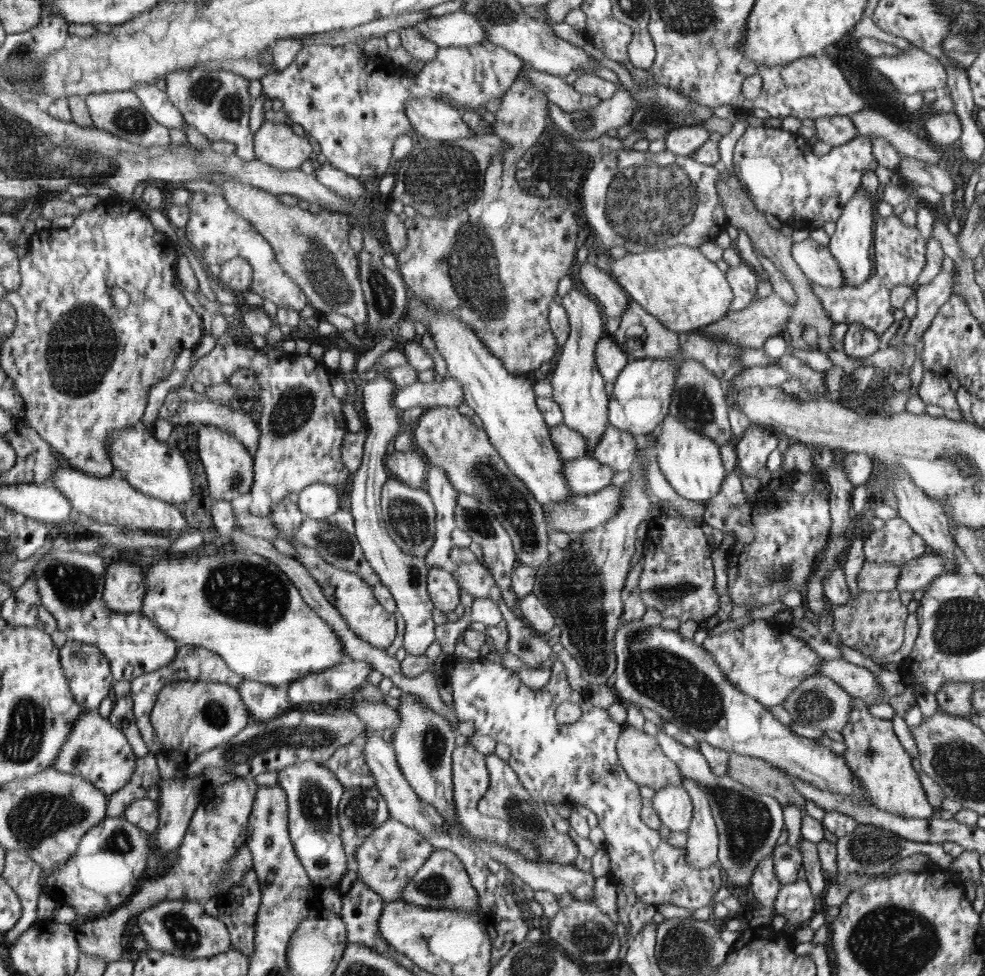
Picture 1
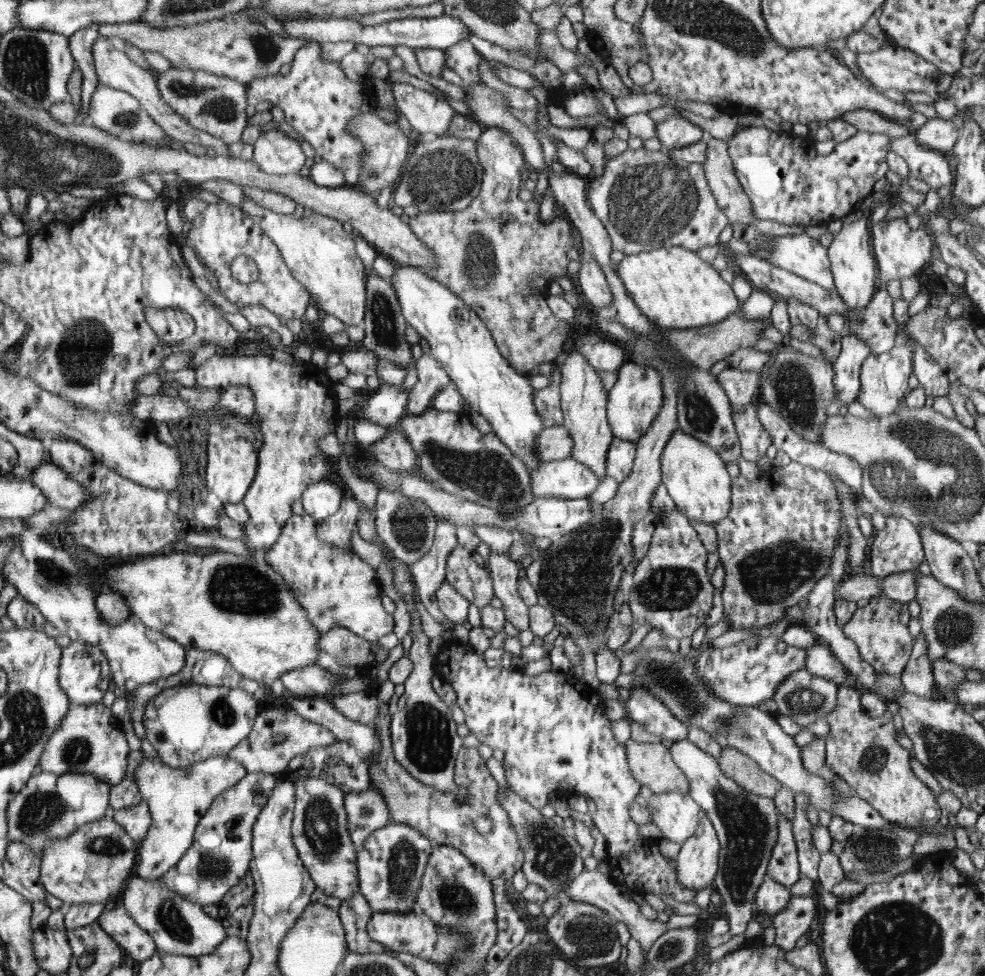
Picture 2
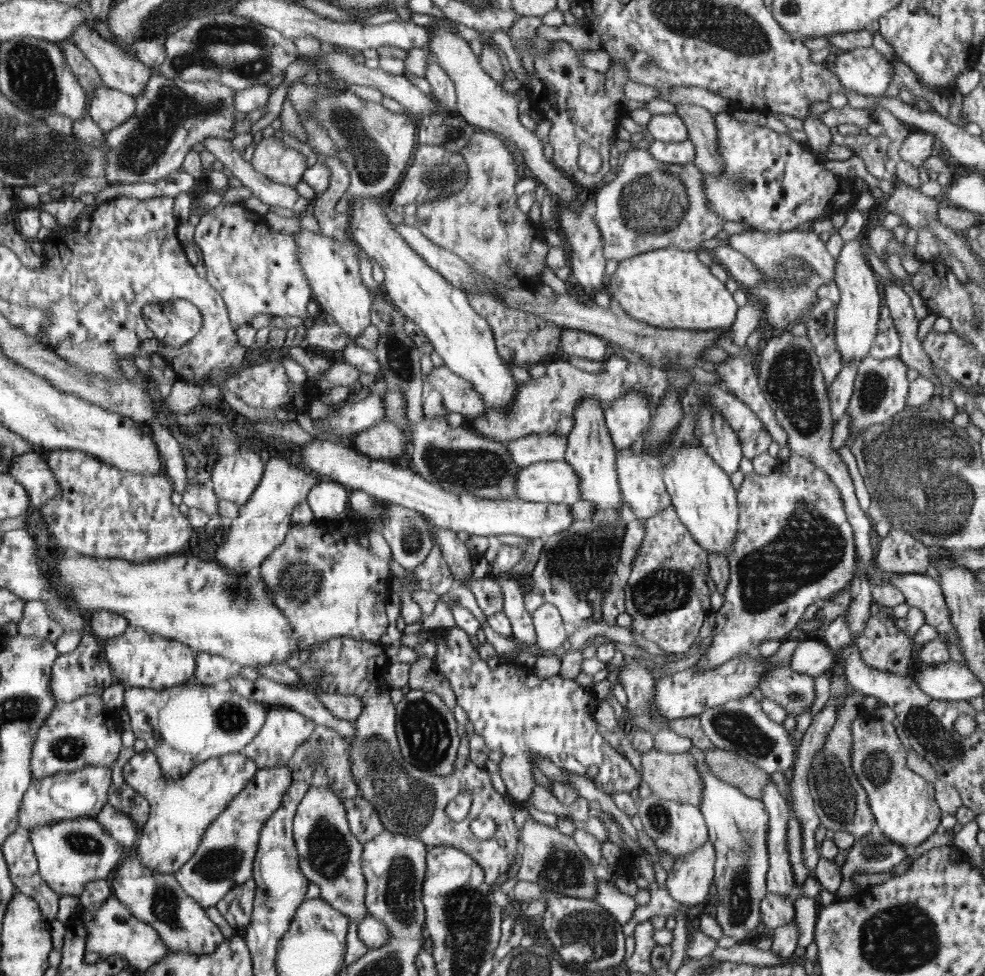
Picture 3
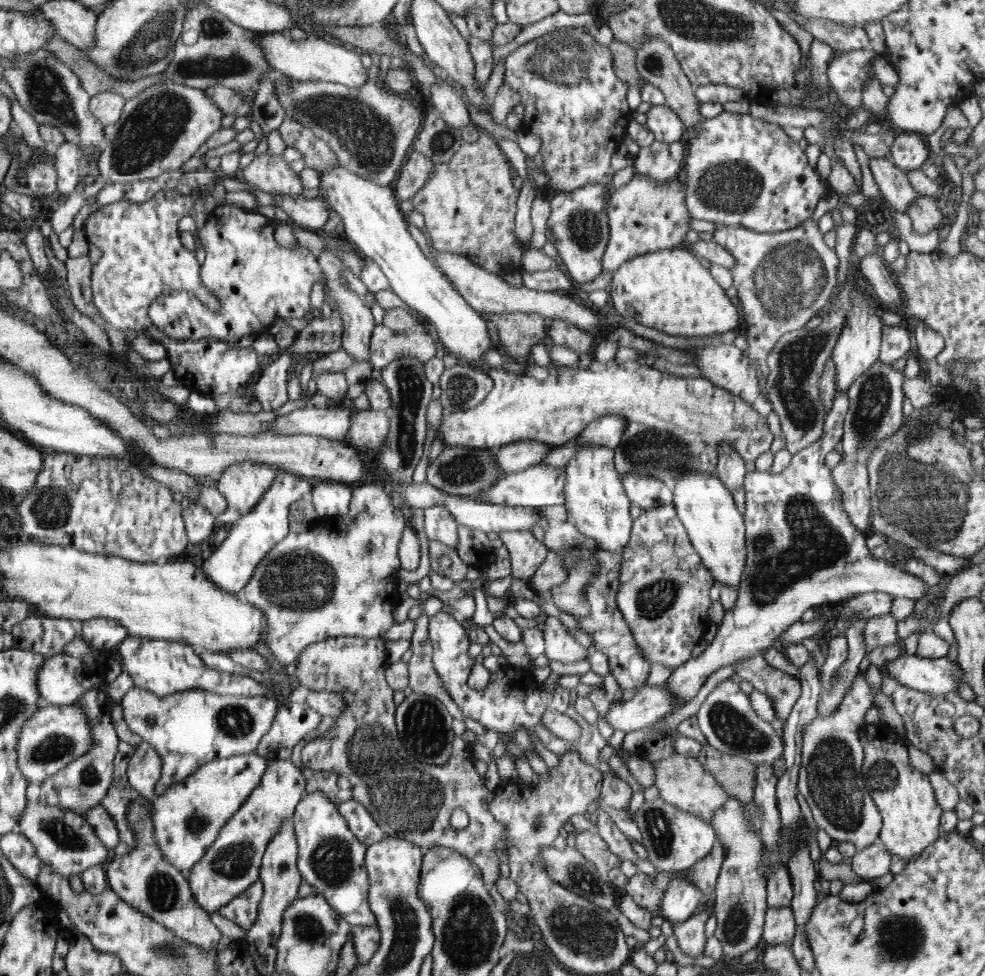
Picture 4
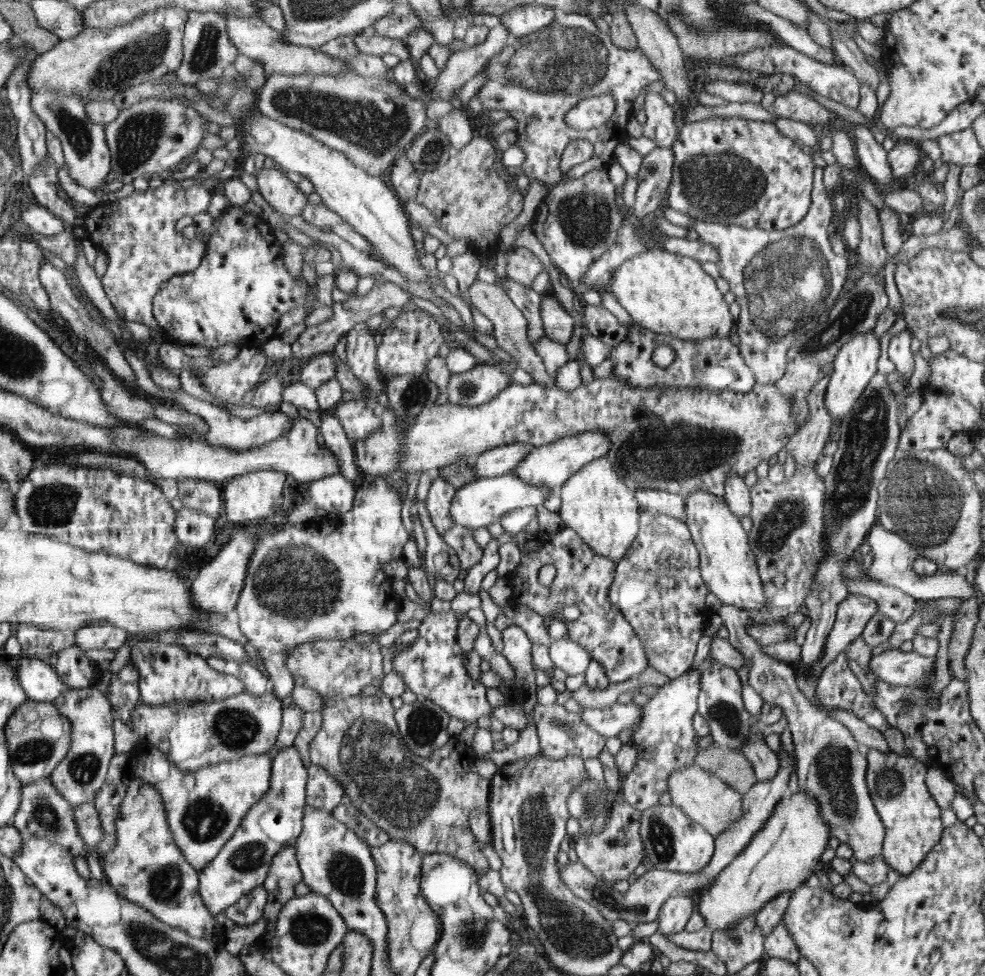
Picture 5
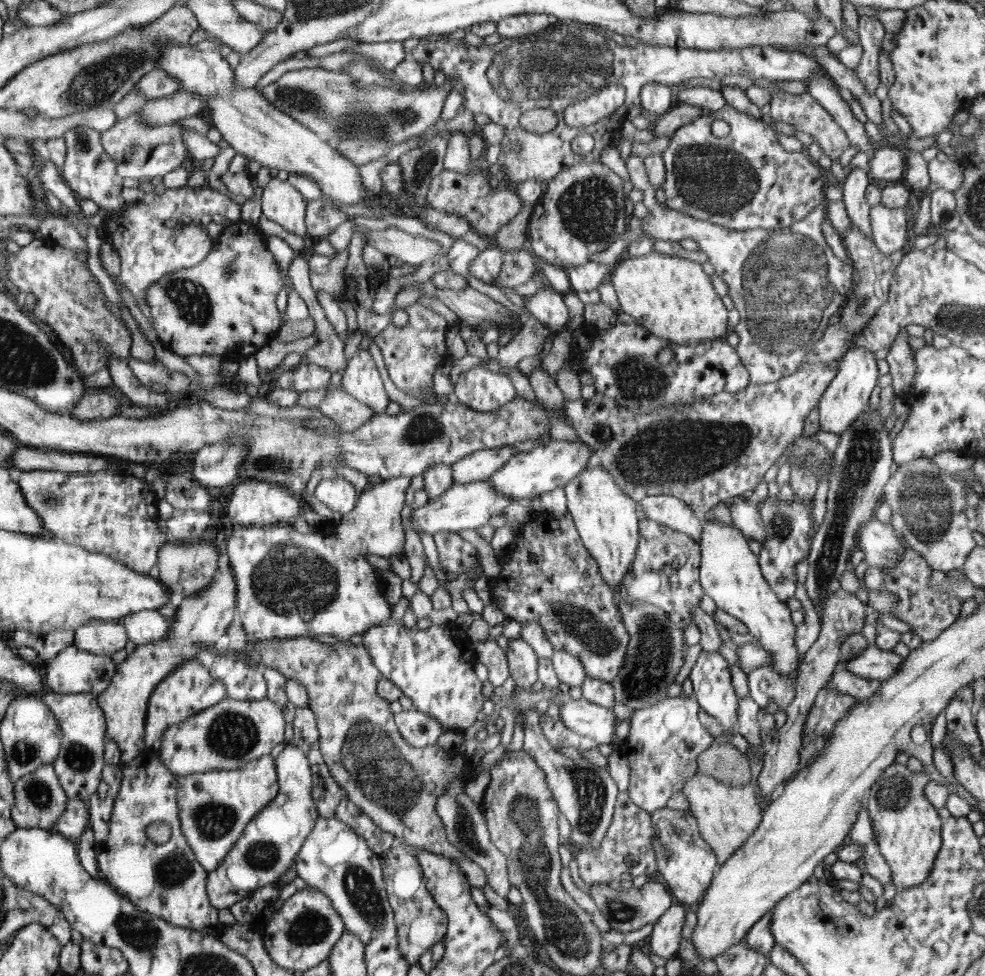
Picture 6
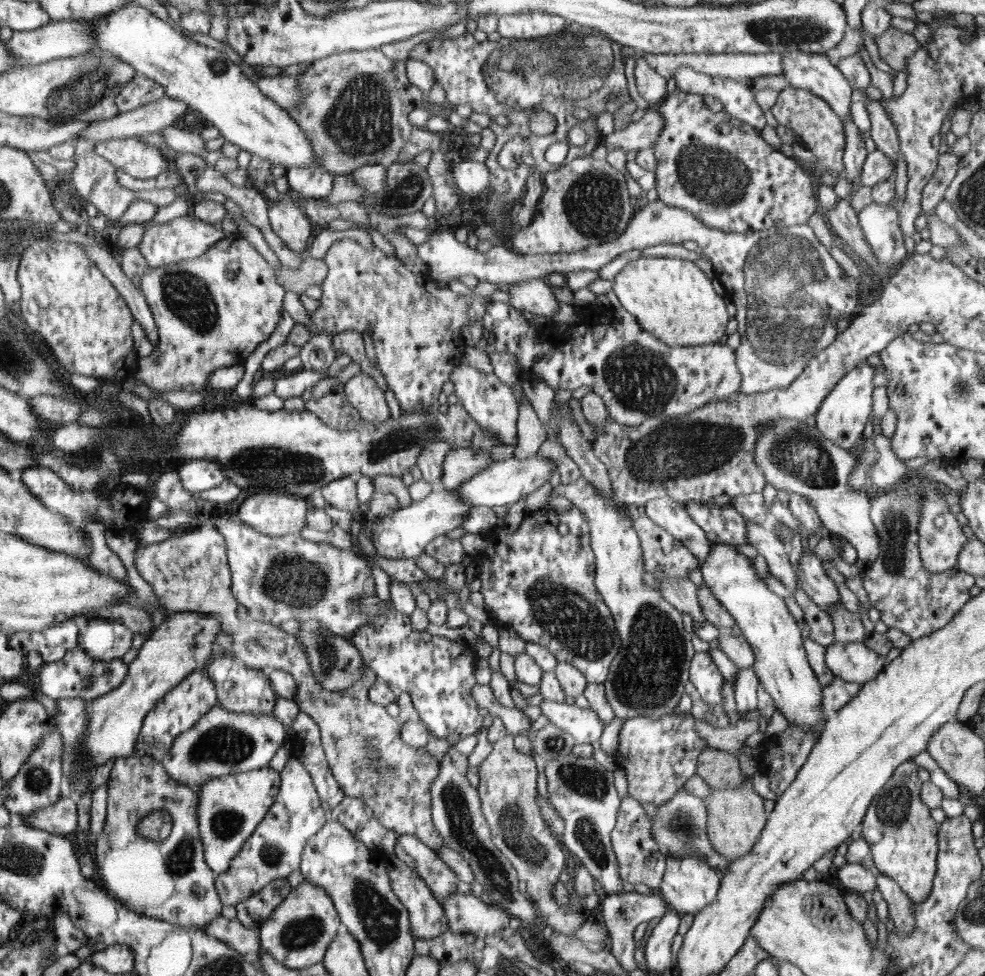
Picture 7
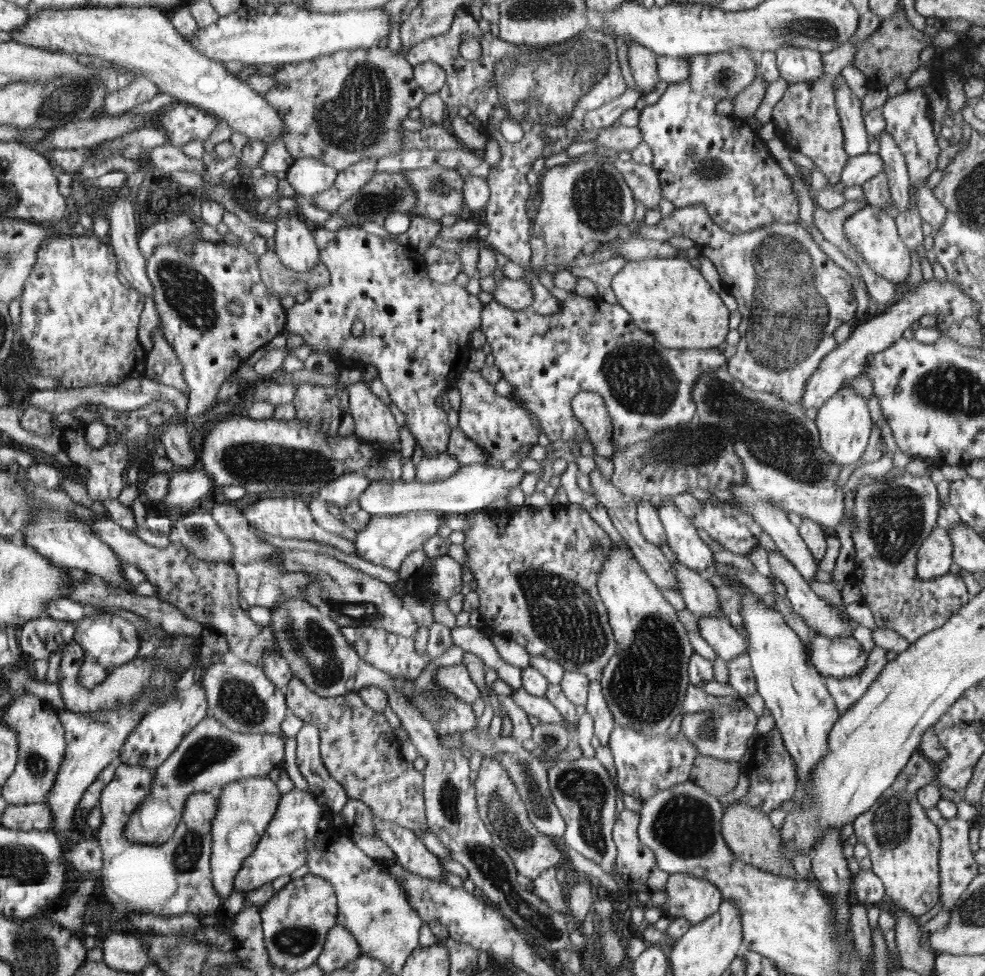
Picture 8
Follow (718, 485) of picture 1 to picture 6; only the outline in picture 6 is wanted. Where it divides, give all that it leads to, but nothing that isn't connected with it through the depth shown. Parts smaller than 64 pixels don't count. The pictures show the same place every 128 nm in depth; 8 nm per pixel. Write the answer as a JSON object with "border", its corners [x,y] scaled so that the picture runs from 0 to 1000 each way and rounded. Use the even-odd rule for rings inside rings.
{"border":[[[713,533],[715,543],[712,553],[712,602],[727,618],[729,624],[741,628],[757,639],[761,650],[768,654],[782,672],[782,682],[792,693],[798,693],[808,702],[812,673],[806,661],[806,650],[809,641],[802,632],[802,624],[794,618],[792,612],[785,607],[784,600],[773,587],[772,571],[759,559],[755,546],[747,539],[736,539],[728,534]]]}

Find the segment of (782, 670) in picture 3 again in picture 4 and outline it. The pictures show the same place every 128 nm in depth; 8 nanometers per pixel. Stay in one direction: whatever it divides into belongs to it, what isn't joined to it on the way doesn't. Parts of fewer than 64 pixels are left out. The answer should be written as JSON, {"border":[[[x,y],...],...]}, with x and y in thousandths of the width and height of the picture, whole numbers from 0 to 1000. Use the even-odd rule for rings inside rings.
{"border":[[[774,670],[749,675],[745,686],[749,696],[758,697],[763,703],[776,707],[784,718],[788,737],[801,736],[813,710],[811,693],[801,692],[780,681]]]}

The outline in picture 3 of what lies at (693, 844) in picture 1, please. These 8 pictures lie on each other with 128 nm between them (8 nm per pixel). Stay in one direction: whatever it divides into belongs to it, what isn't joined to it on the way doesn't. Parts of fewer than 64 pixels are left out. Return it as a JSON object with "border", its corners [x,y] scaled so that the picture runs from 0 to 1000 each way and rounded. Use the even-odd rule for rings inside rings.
{"border":[[[719,861],[698,877],[685,882],[677,893],[676,912],[680,918],[698,929],[715,924],[725,902],[726,869]]]}

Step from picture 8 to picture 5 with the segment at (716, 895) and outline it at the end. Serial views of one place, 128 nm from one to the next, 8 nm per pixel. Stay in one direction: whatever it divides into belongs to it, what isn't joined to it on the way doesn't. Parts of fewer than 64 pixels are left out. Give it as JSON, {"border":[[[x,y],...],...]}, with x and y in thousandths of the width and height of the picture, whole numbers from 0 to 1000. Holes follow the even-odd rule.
{"border":[[[686,825],[660,826],[650,832],[650,859],[655,875],[668,891],[707,895],[719,887],[727,872],[727,861],[715,845],[709,844]]]}

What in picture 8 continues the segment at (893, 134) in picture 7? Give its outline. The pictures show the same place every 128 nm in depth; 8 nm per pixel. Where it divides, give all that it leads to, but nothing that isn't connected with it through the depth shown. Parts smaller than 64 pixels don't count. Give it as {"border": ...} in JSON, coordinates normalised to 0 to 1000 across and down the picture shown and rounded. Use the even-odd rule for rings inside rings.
{"border":[[[899,131],[893,135],[891,158],[897,166],[897,173],[903,184],[905,205],[910,207],[910,217],[920,217],[924,208],[924,181],[922,180],[921,168],[918,158]]]}

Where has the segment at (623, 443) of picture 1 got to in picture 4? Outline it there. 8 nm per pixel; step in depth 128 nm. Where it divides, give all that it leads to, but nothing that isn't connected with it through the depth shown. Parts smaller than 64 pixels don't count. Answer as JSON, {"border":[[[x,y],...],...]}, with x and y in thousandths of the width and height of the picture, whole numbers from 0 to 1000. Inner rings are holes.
{"border":[[[635,488],[634,500],[646,525],[683,517],[683,502],[663,489]]]}

